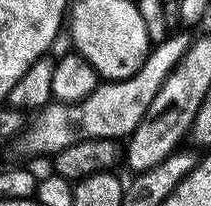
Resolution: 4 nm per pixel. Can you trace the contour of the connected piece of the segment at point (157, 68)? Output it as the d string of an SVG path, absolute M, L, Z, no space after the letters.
M192 35L169 36L165 41L152 45L145 64L133 76L116 82L100 81L99 87L80 102L48 102L30 119L21 135L24 152L54 156L69 148L69 144L77 144L81 140L126 139L137 128L137 124L141 124L145 112L149 112L149 104L153 104L153 96L161 92L161 84L165 84L169 72L173 72L181 56L185 56L192 41Z

